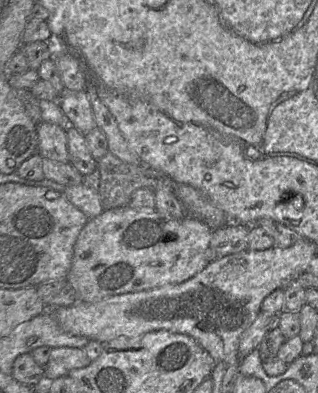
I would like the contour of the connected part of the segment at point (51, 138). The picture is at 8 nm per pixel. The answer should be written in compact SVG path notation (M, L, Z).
M41 121L37 124L37 152L54 162L69 162L66 129L57 124Z

